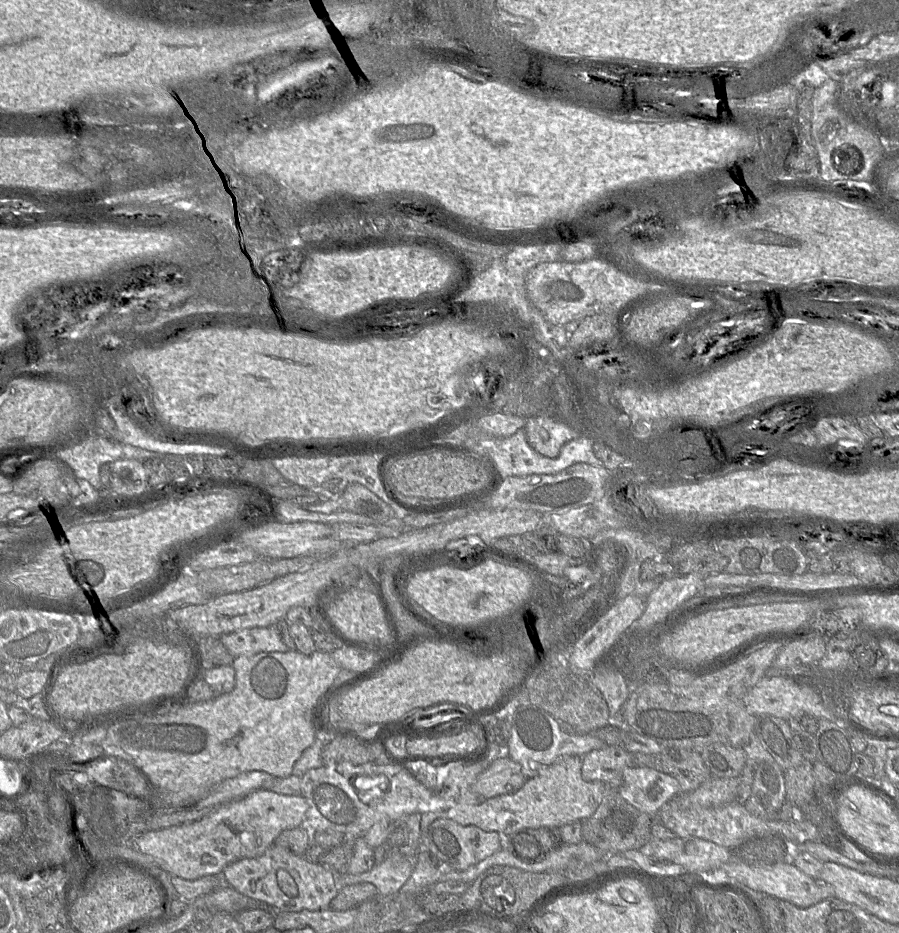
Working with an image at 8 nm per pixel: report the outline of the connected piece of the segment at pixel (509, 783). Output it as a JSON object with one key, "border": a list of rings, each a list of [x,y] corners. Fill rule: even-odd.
{"border":[[[498,757],[479,774],[475,792],[484,798],[493,798],[518,791],[526,781],[519,763],[510,757]]]}

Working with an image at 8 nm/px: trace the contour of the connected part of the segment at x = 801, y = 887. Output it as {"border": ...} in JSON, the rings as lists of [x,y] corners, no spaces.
{"border":[[[732,861],[723,864],[720,868],[749,888],[788,901],[800,908],[807,908],[822,901],[819,883],[797,868],[793,862],[778,862],[770,866],[751,866],[743,861]]]}

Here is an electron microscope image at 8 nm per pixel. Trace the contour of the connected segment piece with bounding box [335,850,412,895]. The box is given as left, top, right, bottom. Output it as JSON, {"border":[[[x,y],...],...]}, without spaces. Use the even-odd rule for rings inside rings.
{"border":[[[390,850],[387,857],[368,871],[352,875],[349,873],[335,873],[339,889],[356,883],[370,883],[377,889],[378,895],[393,895],[400,891],[412,873],[412,861],[399,850]]]}

